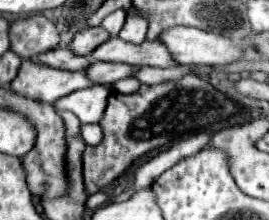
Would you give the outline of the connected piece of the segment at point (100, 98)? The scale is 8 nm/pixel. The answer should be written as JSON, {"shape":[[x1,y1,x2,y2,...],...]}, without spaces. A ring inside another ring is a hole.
{"shape":[[101,86,77,90,77,92,71,92,69,96,63,96,61,100,57,100,55,110,73,112,83,124,99,122,103,112,105,112,107,96,109,96,109,90,101,88]]}

